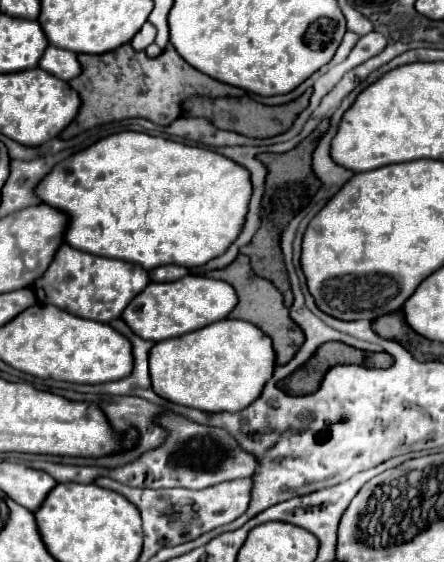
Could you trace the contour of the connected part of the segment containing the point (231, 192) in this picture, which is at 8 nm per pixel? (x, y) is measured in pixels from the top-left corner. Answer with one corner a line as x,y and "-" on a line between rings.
136,131
108,135
70,155
62,163
56,163
50,175
44,175
36,187
36,197
42,203
68,217
64,241
70,247
102,257
126,259
146,267
146,271
168,263
198,267
222,255
244,225
250,195
250,173
230,159
202,147
190,147

